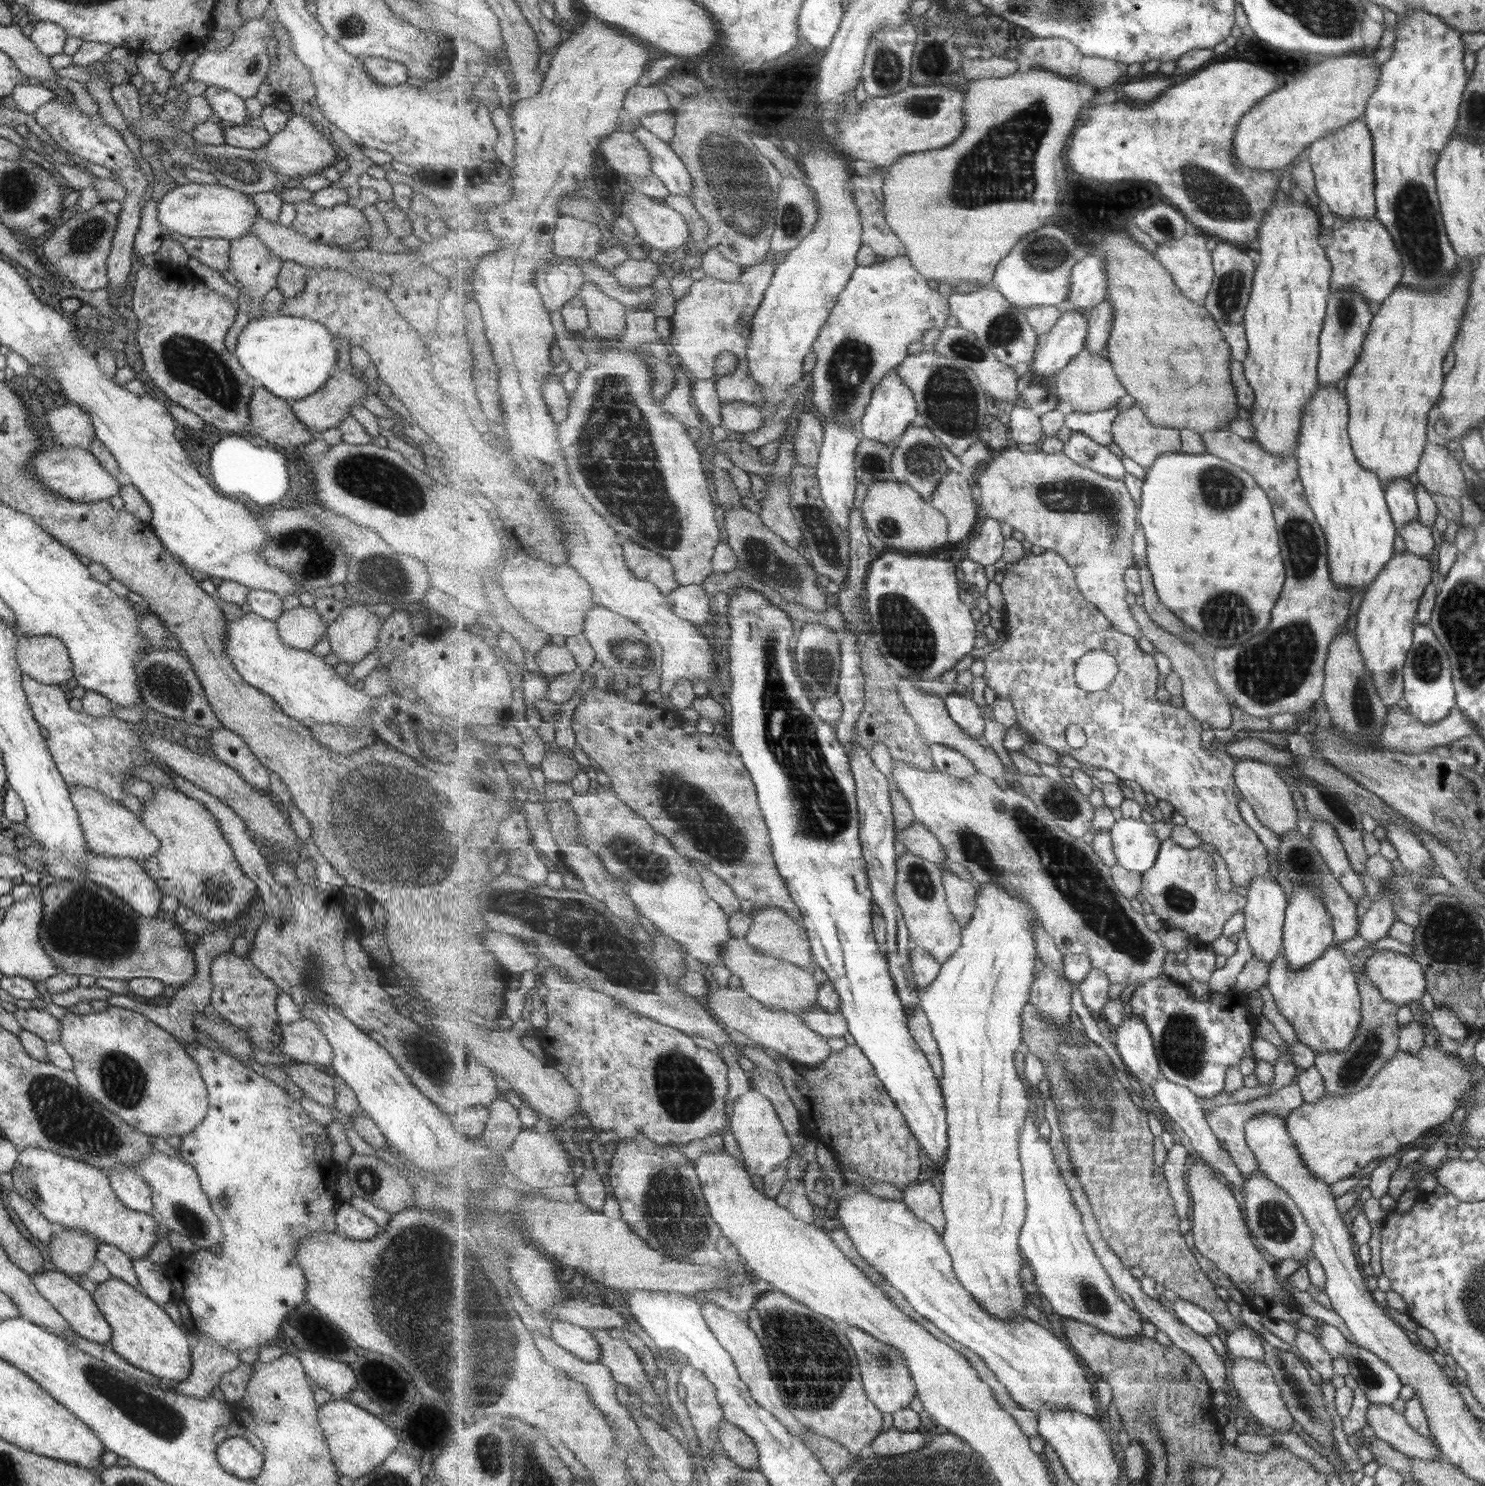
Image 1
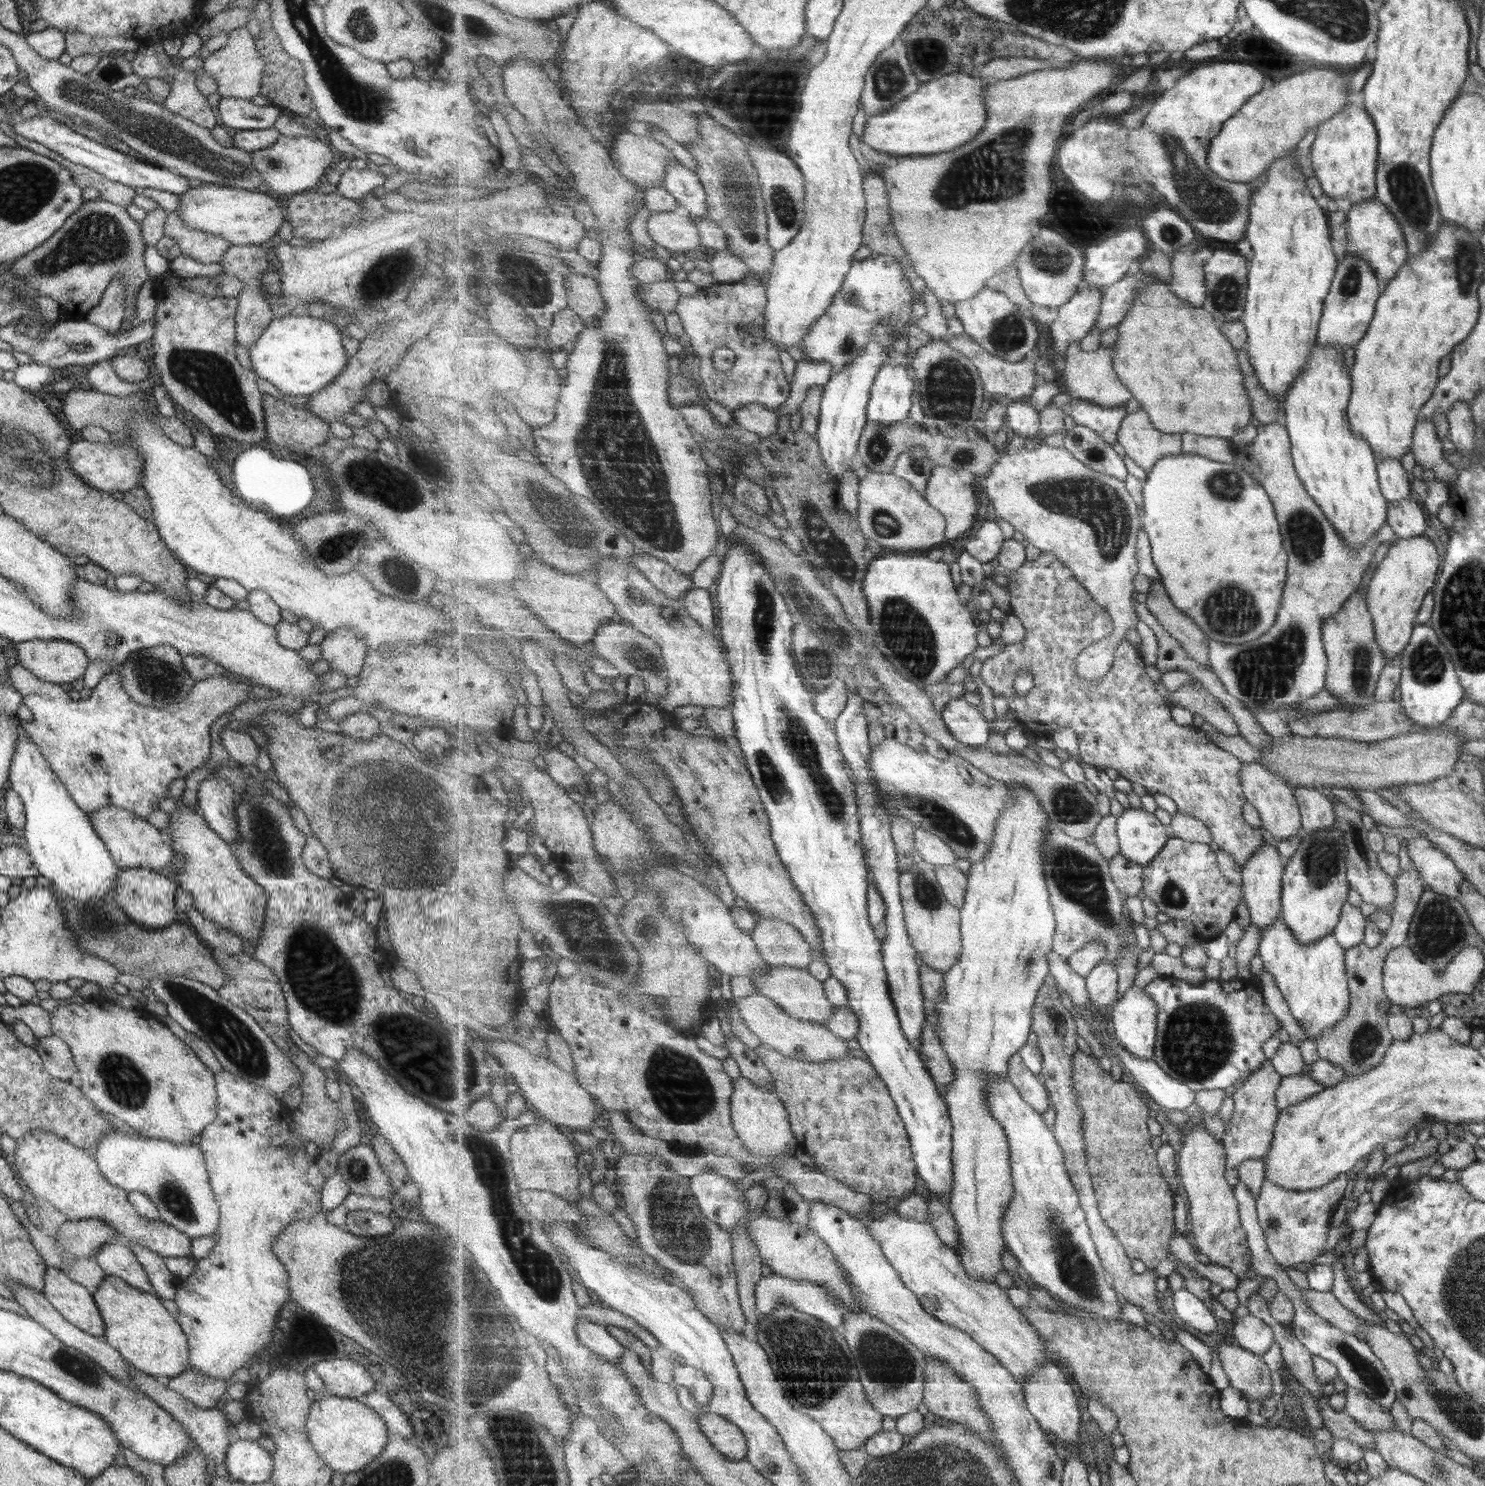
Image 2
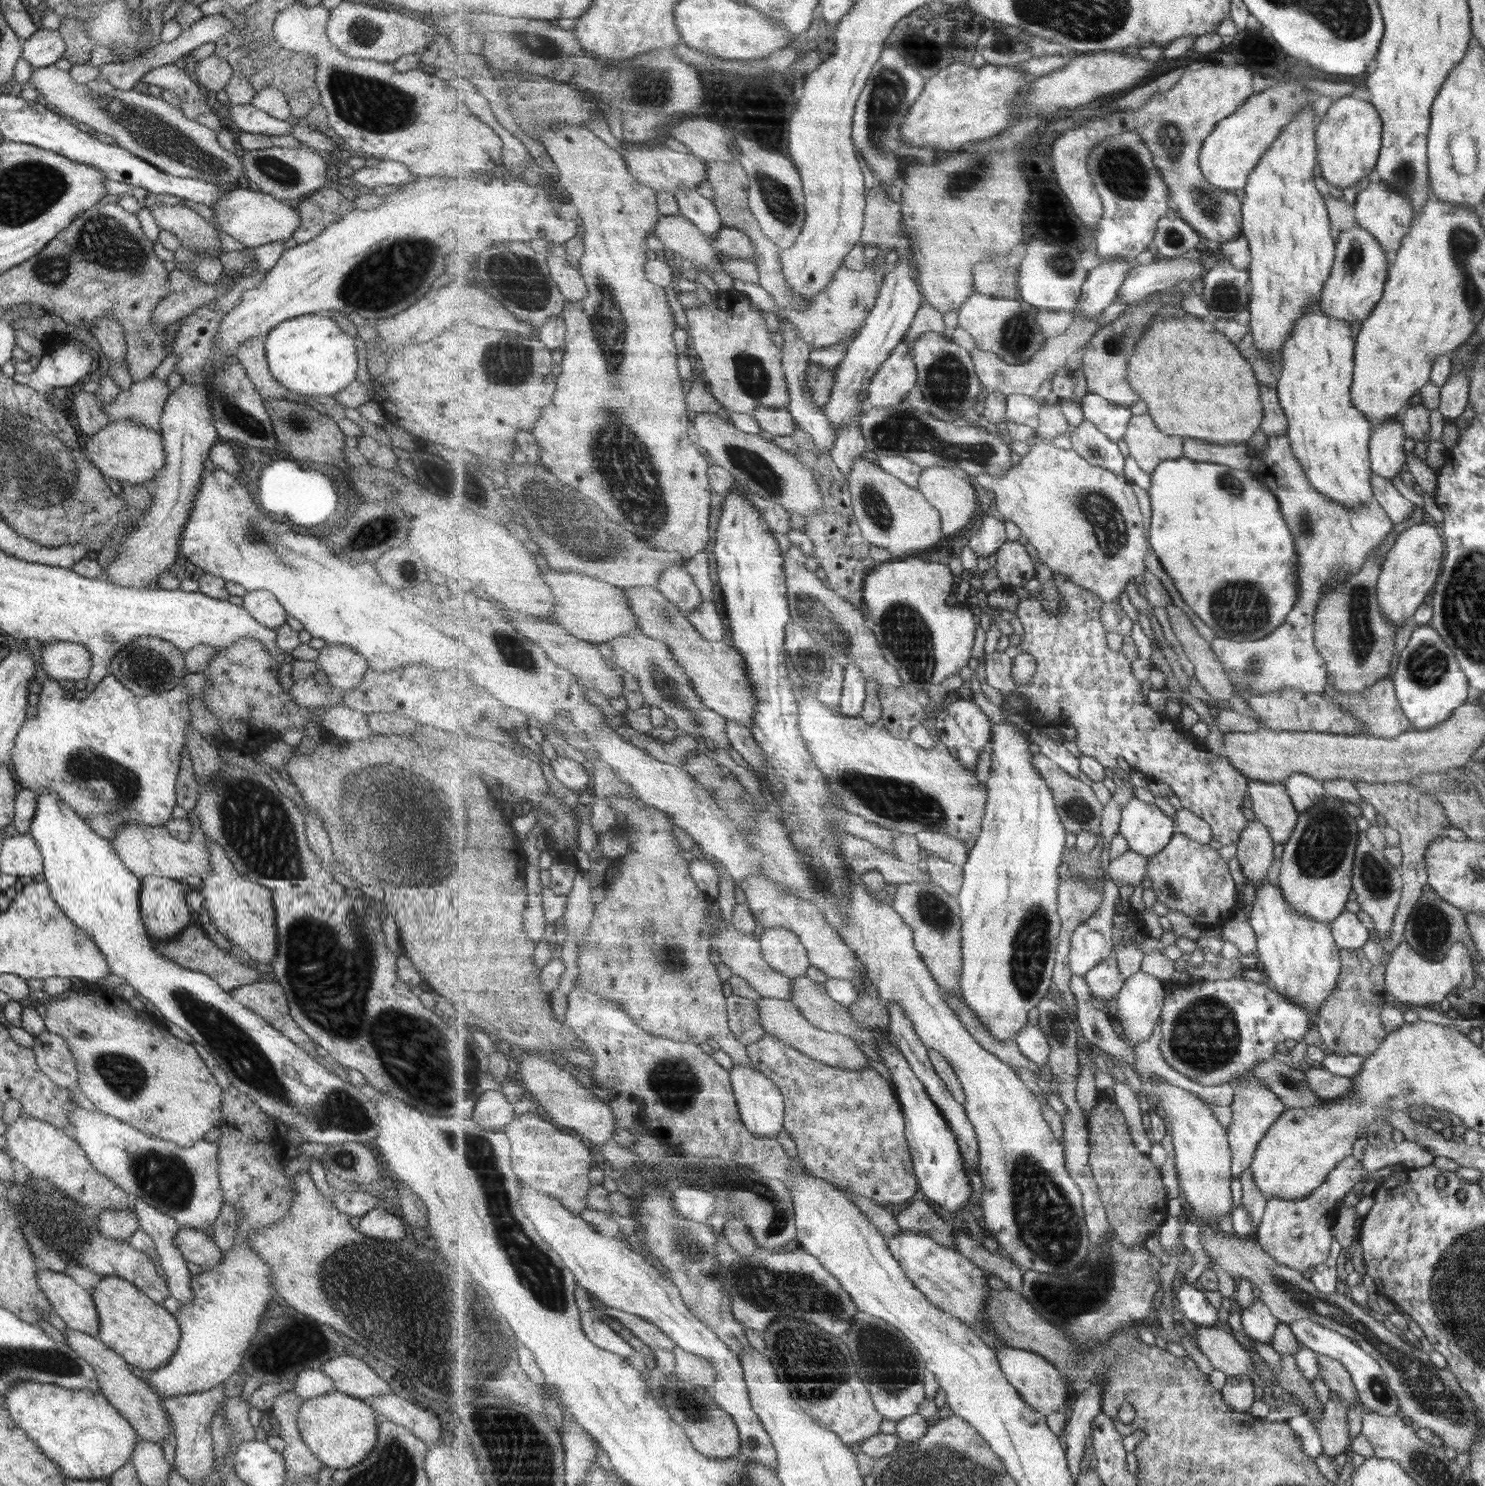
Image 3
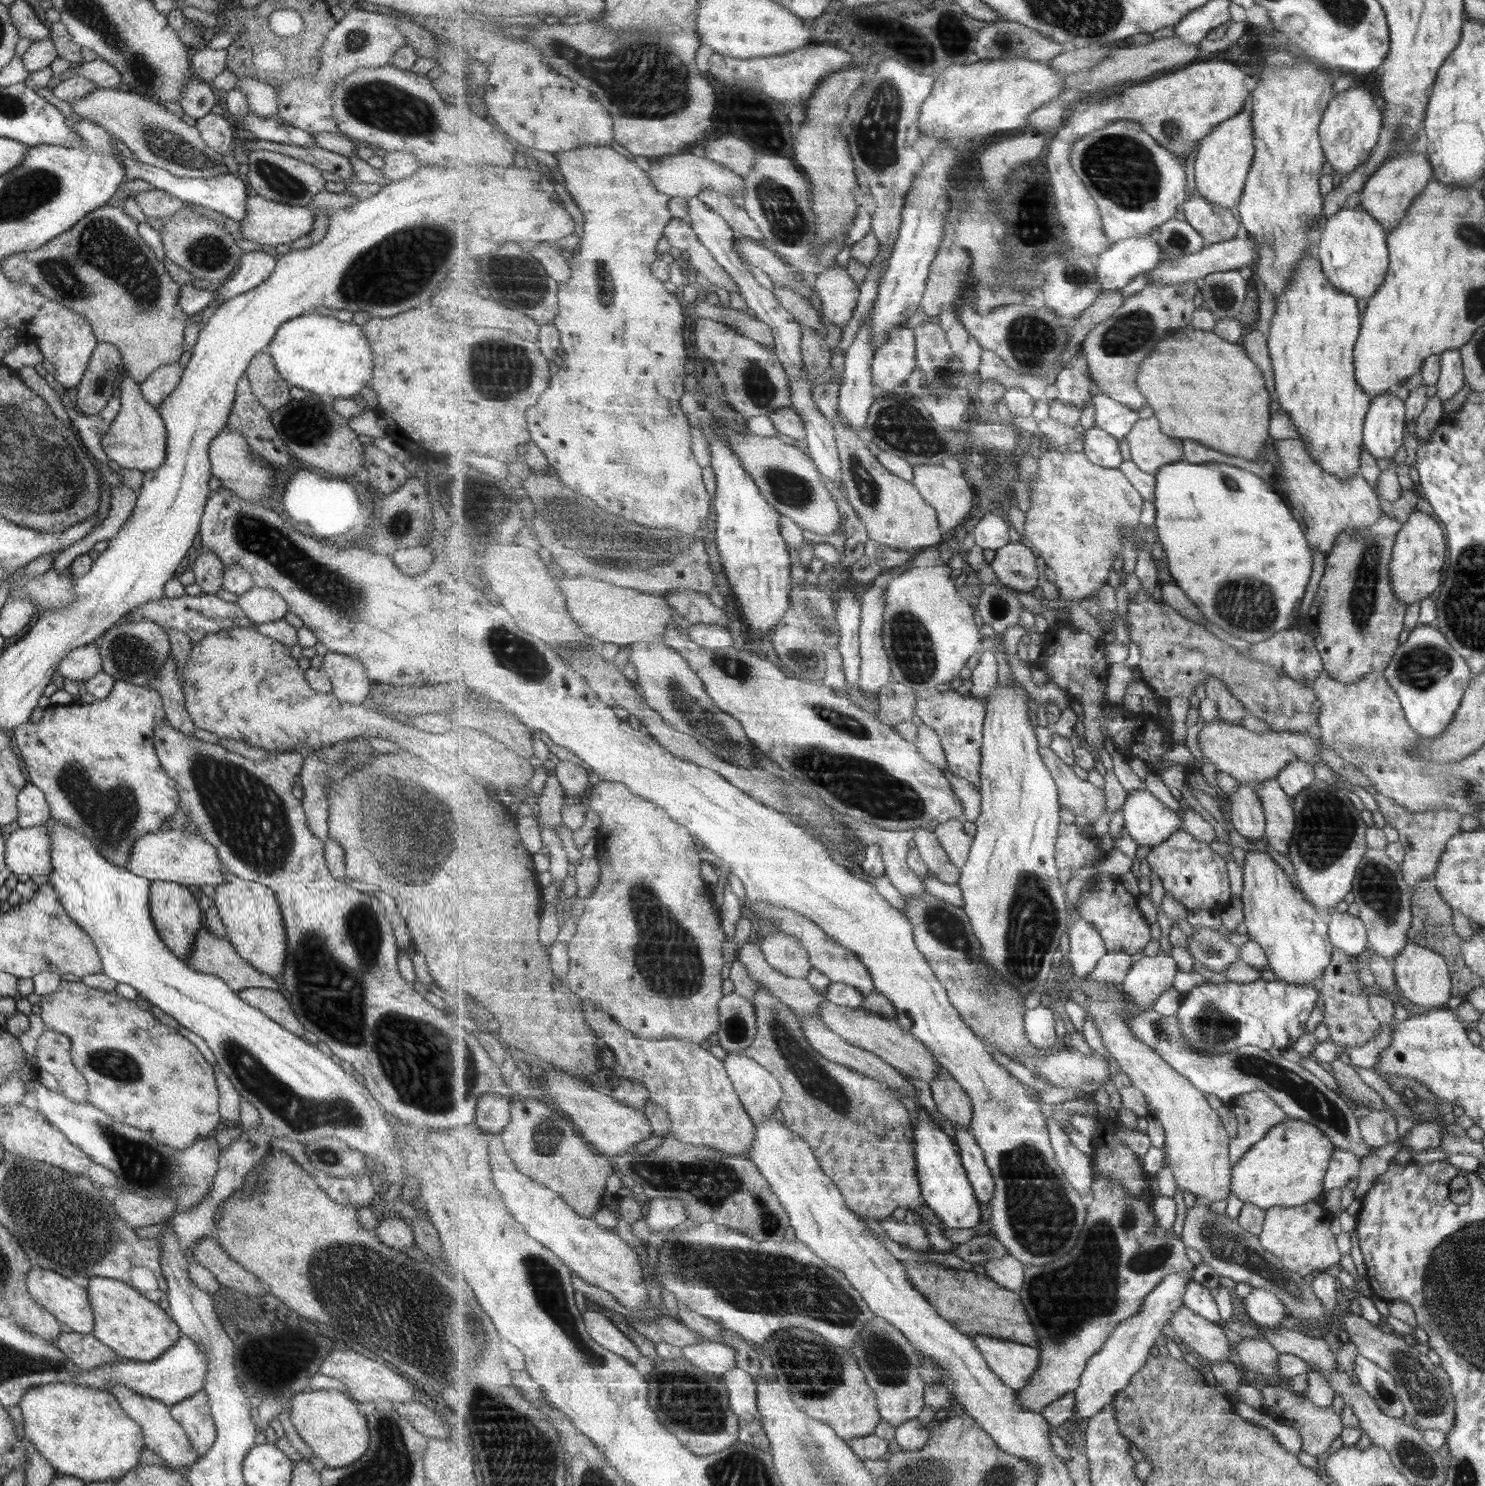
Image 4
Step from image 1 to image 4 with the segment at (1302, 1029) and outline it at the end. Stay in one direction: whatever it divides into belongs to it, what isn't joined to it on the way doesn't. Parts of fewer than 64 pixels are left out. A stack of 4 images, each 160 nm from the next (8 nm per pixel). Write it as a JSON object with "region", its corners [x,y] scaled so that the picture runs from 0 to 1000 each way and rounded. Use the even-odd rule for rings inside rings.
{"region":[[[846,573],[838,573],[837,580],[838,599],[836,605],[838,608],[839,629],[844,633],[853,643],[853,650],[861,660],[868,663],[880,663],[890,657],[891,652],[895,649],[897,640],[894,632],[893,618],[887,614],[878,604],[877,602],[868,594],[864,585],[853,574]]]}

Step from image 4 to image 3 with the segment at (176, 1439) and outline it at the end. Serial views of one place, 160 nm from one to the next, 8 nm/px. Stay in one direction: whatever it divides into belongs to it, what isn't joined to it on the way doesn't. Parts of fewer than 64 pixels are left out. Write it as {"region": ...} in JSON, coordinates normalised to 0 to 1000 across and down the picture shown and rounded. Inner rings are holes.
{"region":[[[46,893],[42,895],[42,898],[45,906],[61,919],[64,929],[66,930],[67,937],[80,952],[84,954],[92,964],[93,968],[107,972],[108,969],[112,966],[114,961],[109,944],[107,944],[105,938],[102,937],[100,931],[90,926],[88,919],[81,915],[81,913],[73,908],[69,903],[67,903],[65,899],[59,899]]]}

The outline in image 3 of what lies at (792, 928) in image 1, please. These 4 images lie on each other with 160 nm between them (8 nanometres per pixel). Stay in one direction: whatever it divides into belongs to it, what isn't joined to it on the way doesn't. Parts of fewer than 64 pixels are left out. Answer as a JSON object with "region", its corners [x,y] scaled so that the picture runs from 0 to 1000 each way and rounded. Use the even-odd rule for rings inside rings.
{"region":[[[516,624],[512,633],[515,646],[523,654],[533,659],[543,657],[547,647],[538,629],[529,624]]]}

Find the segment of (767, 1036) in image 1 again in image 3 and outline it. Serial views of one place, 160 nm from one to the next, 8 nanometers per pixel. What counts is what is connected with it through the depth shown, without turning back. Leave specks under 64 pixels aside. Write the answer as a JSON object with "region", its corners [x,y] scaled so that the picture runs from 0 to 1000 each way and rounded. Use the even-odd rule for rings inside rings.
{"region":[[[515,672],[509,674],[512,682],[514,692],[518,696],[523,697],[527,703],[531,703],[546,712],[558,716],[558,717],[566,718],[570,720],[576,720],[580,722],[585,717],[585,711],[582,711],[576,700],[570,696],[553,693],[549,690],[539,680],[539,678],[532,673],[523,673],[523,672]]]}

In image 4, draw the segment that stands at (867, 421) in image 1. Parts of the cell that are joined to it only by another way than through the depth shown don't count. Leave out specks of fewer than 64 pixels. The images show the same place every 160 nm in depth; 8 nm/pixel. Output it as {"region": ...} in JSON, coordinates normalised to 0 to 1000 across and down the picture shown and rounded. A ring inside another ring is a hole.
{"region":[[[610,218],[603,219],[598,229],[589,235],[588,244],[589,260],[595,263],[605,263],[618,246],[617,225]]]}

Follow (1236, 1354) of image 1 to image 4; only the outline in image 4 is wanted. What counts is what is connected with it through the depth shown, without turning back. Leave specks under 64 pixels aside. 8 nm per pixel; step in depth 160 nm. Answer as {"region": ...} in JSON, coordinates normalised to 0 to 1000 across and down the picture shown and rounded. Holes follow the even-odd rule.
{"region":[[[842,867],[838,873],[839,886],[846,893],[859,894],[866,883],[857,869],[853,867]]]}

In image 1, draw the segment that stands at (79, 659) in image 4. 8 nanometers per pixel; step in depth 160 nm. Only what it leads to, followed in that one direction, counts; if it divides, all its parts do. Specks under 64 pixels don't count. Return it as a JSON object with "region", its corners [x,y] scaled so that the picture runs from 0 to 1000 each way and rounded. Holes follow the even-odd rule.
{"region":[[[13,428],[11,445],[15,454],[30,461],[39,461],[48,456],[44,434],[36,428]]]}

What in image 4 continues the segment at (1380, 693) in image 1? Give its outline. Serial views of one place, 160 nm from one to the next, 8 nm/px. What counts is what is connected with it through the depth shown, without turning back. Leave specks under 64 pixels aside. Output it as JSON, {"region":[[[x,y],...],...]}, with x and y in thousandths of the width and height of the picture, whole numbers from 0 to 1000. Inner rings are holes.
{"region":[[[952,344],[940,358],[937,369],[935,387],[938,401],[947,407],[961,402],[961,400],[964,400],[968,394],[970,394],[969,388],[970,388],[970,381],[972,380],[974,380],[974,366],[969,353],[962,346]]]}

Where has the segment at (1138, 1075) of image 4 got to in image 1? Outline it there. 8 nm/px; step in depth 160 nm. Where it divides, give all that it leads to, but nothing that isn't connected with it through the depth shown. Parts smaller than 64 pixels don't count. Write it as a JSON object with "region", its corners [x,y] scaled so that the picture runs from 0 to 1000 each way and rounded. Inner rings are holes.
{"region":[[[807,778],[803,784],[801,785],[799,797],[803,805],[803,834],[807,843],[815,848],[820,855],[824,856],[837,871],[839,877],[848,886],[853,886],[867,890],[872,891],[869,886],[869,882],[873,877],[868,868],[870,863],[872,868],[879,869],[883,865],[881,855],[876,850],[873,855],[869,857],[865,862],[859,861],[859,854],[845,841],[840,831],[840,826],[837,821],[836,812],[826,797],[820,794],[818,786],[813,783],[811,779]]]}

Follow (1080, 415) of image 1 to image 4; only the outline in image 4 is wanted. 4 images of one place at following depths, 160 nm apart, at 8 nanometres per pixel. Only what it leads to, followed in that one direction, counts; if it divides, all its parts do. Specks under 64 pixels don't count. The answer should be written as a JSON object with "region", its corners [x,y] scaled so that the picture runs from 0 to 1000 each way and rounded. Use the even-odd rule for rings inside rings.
{"region":[[[737,264],[735,272],[737,273],[737,287],[747,291],[752,297],[758,296],[767,283],[766,276],[744,265]]]}

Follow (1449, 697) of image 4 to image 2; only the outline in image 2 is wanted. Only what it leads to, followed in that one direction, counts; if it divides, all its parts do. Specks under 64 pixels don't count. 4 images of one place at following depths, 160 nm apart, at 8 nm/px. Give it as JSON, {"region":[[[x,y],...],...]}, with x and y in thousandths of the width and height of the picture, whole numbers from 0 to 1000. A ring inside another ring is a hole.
{"region":[[[953,420],[949,431],[943,439],[942,474],[945,479],[954,488],[968,490],[976,483],[978,476],[985,470],[986,467],[980,455],[978,445],[973,435],[969,433],[962,420]]]}

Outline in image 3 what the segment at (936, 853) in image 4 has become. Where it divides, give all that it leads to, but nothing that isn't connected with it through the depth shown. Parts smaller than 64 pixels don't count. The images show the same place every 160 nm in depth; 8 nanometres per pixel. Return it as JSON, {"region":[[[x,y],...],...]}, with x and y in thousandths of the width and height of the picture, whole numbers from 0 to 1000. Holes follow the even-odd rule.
{"region":[[[623,575],[622,577],[622,583],[627,589],[627,592],[639,602],[645,604],[649,594],[648,583],[631,575]]]}

